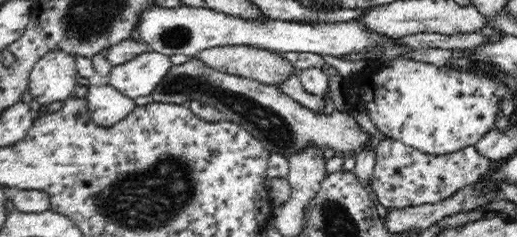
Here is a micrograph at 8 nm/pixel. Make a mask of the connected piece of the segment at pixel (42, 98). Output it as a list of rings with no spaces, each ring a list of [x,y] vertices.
[[[53,50],[35,64],[28,81],[28,93],[34,106],[57,107],[74,97],[73,89],[80,82],[75,57]]]

